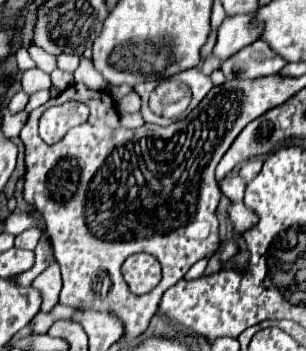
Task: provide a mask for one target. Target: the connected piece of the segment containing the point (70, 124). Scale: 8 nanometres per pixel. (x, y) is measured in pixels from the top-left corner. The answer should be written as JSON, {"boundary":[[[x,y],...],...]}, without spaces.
{"boundary":[[[66,102],[62,106],[48,108],[39,120],[38,133],[46,144],[56,144],[62,136],[88,120],[88,108],[80,102]]]}

